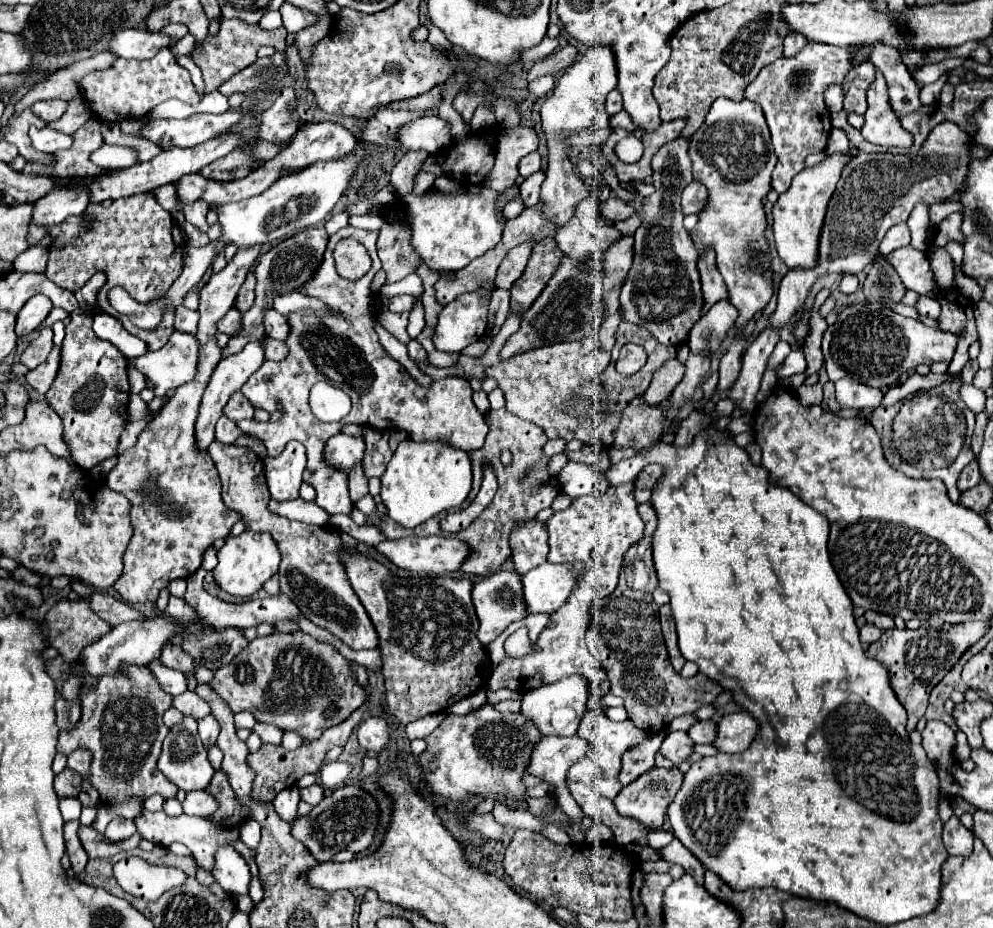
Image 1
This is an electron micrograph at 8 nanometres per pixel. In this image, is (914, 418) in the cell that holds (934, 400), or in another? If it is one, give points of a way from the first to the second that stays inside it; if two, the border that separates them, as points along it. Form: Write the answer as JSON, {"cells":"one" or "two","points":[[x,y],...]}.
{"cells":"one","points":[[922,408]]}

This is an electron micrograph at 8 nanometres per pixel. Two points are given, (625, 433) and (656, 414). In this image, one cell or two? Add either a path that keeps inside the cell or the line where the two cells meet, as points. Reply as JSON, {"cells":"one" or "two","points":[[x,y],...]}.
{"cells":"one","points":[[645,415]]}

